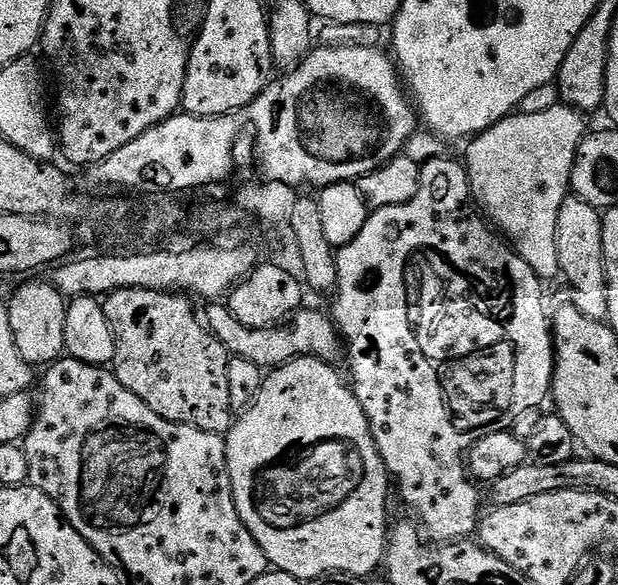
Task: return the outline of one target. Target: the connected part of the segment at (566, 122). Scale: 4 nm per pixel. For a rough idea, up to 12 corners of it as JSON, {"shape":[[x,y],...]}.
{"shape":[[517,111],[468,142],[469,192],[545,283],[586,118]]}

